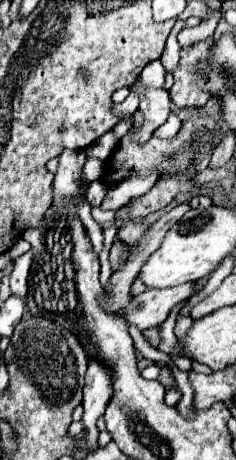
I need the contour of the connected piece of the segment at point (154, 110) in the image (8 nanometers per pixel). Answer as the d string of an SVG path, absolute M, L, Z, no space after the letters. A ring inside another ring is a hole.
M147 87L139 93L139 111L143 113L143 125L135 135L139 143L148 141L151 133L163 125L163 111L171 111L169 93L165 89Z

